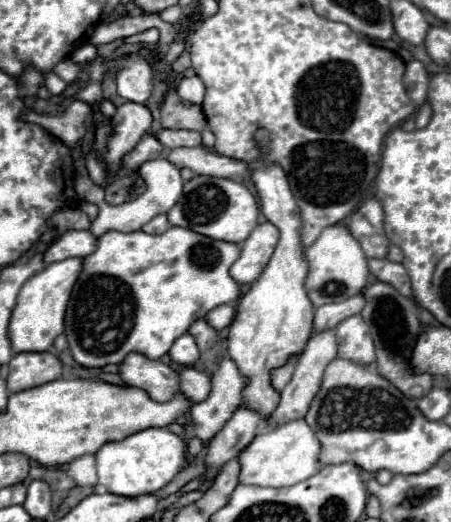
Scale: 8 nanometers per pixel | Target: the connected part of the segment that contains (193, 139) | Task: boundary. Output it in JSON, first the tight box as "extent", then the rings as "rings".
{"extent":[157,128,201,150],"rings":[[[161,128],[157,132],[157,138],[163,142],[165,148],[173,150],[173,148],[193,148],[201,144],[201,134],[199,132],[191,132],[191,130],[169,130],[169,128]]]}

